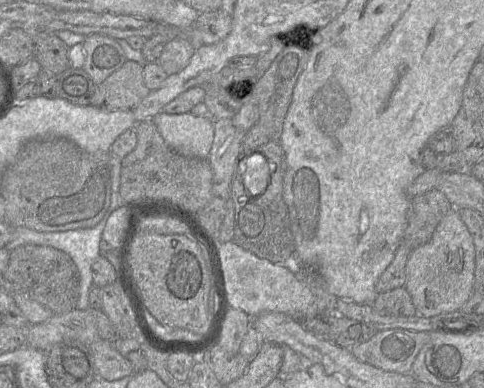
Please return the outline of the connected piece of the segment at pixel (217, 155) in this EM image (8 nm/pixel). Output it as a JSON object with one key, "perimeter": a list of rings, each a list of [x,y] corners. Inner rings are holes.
{"perimeter":[[[212,119],[214,140],[208,156],[211,166],[212,195],[223,199],[230,197],[237,159],[242,156],[245,133],[236,128],[231,119]]]}

